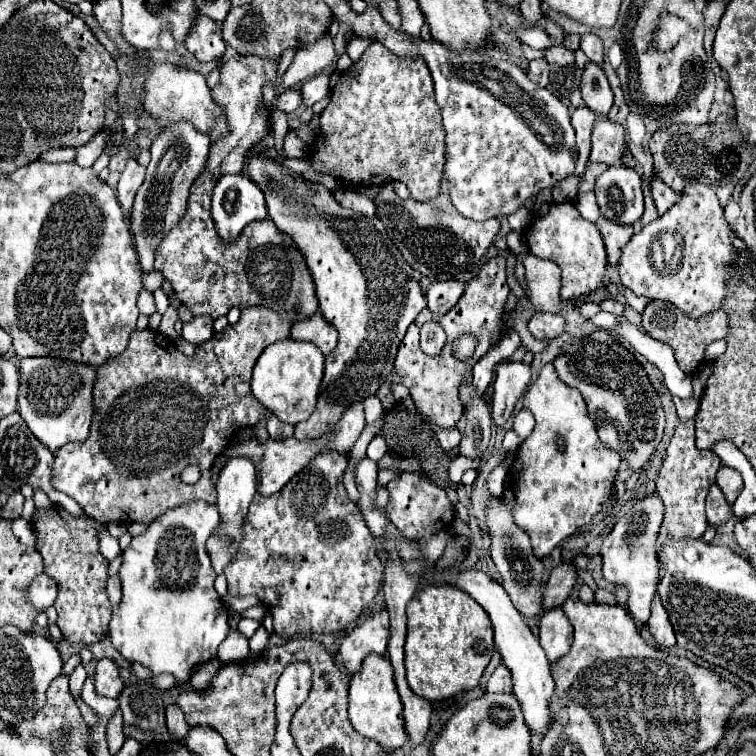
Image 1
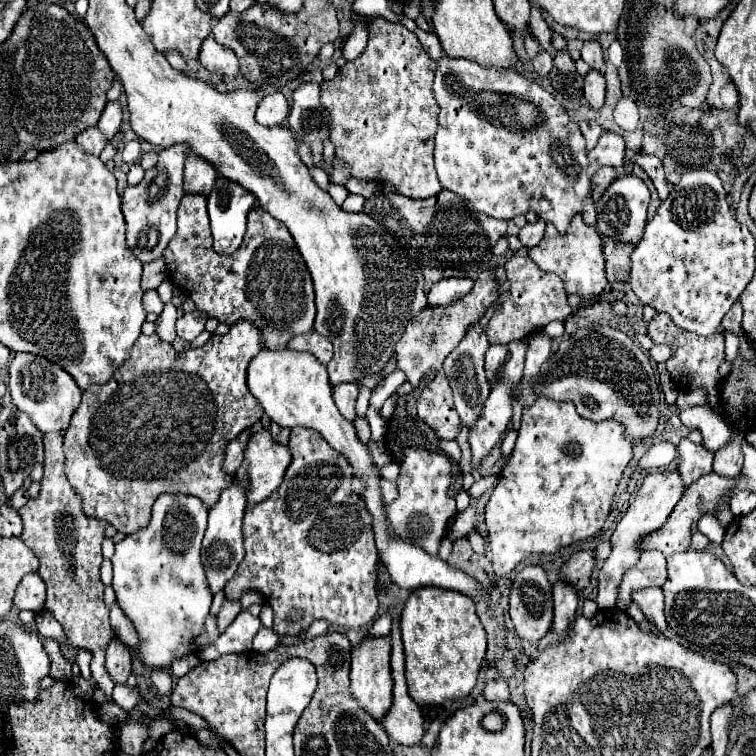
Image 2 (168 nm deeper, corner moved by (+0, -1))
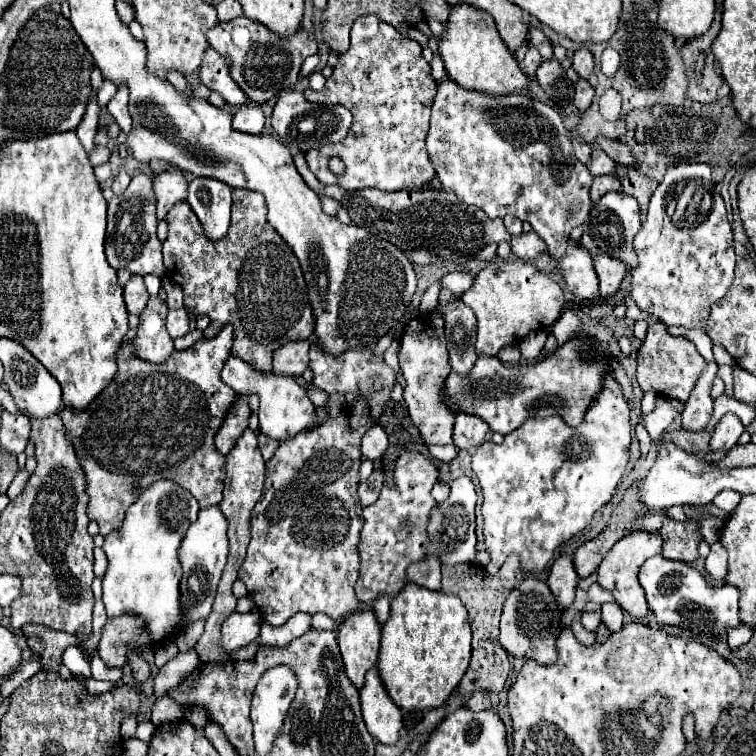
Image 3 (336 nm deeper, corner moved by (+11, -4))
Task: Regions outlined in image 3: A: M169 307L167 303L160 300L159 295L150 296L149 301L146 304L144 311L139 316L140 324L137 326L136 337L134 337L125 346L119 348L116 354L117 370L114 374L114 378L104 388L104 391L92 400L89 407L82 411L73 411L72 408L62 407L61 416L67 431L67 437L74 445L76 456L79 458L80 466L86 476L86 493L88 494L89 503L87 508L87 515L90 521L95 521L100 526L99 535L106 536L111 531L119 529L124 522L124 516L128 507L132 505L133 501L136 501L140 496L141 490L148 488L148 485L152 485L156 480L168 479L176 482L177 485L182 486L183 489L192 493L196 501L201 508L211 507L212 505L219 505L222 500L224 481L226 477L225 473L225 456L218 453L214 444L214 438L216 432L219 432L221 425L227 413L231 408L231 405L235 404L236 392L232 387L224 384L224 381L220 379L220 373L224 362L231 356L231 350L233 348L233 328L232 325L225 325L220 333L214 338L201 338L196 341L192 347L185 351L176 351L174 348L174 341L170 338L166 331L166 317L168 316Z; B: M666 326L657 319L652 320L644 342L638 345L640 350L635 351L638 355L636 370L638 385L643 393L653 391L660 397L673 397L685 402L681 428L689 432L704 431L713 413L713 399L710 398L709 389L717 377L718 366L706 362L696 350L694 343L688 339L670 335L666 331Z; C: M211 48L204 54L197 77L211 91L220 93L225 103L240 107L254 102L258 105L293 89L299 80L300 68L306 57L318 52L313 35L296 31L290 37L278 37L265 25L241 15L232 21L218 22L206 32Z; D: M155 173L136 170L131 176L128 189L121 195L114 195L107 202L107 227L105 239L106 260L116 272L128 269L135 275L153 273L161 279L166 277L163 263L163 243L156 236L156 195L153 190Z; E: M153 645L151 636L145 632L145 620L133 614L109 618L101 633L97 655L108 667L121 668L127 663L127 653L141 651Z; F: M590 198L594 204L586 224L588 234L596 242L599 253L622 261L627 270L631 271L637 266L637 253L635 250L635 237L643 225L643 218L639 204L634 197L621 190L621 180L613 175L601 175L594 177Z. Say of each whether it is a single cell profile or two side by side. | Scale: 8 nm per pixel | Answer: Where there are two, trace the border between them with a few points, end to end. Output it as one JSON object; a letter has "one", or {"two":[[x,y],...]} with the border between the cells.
{"A":{"two":[[130,341],[133,347],[132,351],[139,358],[149,362],[162,363],[175,350]]},"B":{"two":[[708,363],[688,398],[684,401]]},"C":{"two":[[210,48],[213,48],[226,61],[231,78],[249,101]]},"D":"one","E":"one","F":{"two":[[620,190],[606,192],[594,203]]}}

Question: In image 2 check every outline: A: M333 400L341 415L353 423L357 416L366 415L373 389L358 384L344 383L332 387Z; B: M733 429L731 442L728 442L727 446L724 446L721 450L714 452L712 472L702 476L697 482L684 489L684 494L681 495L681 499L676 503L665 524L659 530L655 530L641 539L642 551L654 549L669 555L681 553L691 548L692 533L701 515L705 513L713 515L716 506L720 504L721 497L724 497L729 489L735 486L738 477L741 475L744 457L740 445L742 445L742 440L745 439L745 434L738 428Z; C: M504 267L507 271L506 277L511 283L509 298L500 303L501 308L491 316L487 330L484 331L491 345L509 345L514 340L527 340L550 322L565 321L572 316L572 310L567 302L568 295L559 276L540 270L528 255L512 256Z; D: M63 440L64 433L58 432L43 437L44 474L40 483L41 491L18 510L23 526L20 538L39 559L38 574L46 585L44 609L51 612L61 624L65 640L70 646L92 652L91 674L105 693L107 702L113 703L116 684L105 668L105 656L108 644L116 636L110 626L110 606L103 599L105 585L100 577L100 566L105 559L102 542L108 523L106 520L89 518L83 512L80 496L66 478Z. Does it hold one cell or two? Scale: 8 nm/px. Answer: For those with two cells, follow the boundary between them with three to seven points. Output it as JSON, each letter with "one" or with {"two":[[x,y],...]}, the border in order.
{"A":{"two":[[359,386],[355,402],[355,410],[358,415]]},"B":{"two":[[712,471],[719,476],[736,479]]},"C":"one","D":"one"}

